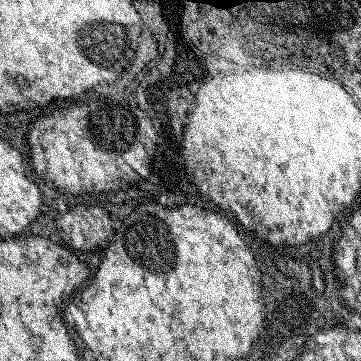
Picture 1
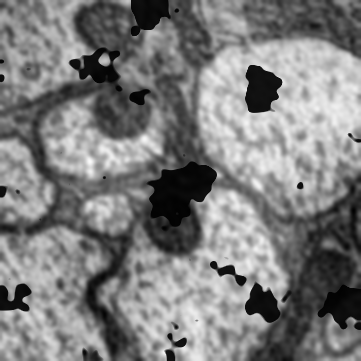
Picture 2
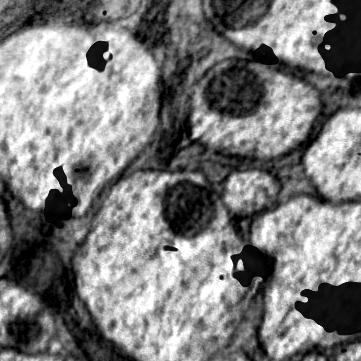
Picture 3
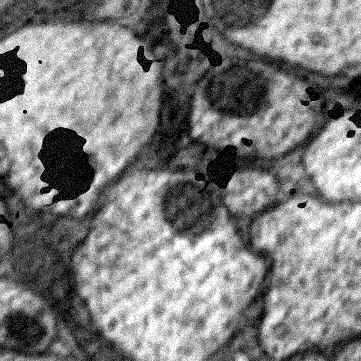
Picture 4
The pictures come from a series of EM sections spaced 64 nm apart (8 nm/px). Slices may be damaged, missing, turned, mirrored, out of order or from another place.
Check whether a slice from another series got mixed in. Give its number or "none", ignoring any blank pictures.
none

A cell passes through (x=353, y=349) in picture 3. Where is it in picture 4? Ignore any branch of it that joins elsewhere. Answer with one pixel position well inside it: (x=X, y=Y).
(x=358, y=360)

